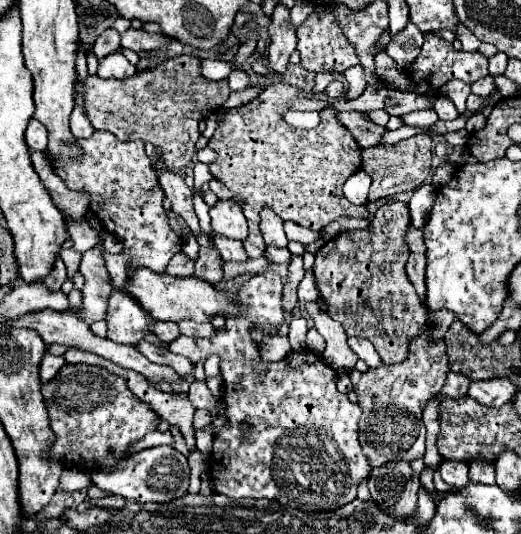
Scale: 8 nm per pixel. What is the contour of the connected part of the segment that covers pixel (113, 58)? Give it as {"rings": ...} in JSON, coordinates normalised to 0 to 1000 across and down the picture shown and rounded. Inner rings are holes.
{"rings":[[[230,96],[211,99],[188,122],[188,140],[196,148],[211,148],[211,144],[219,144],[219,148],[242,148],[242,144],[253,144],[257,137],[261,137],[261,125],[250,122],[250,114]]]}

